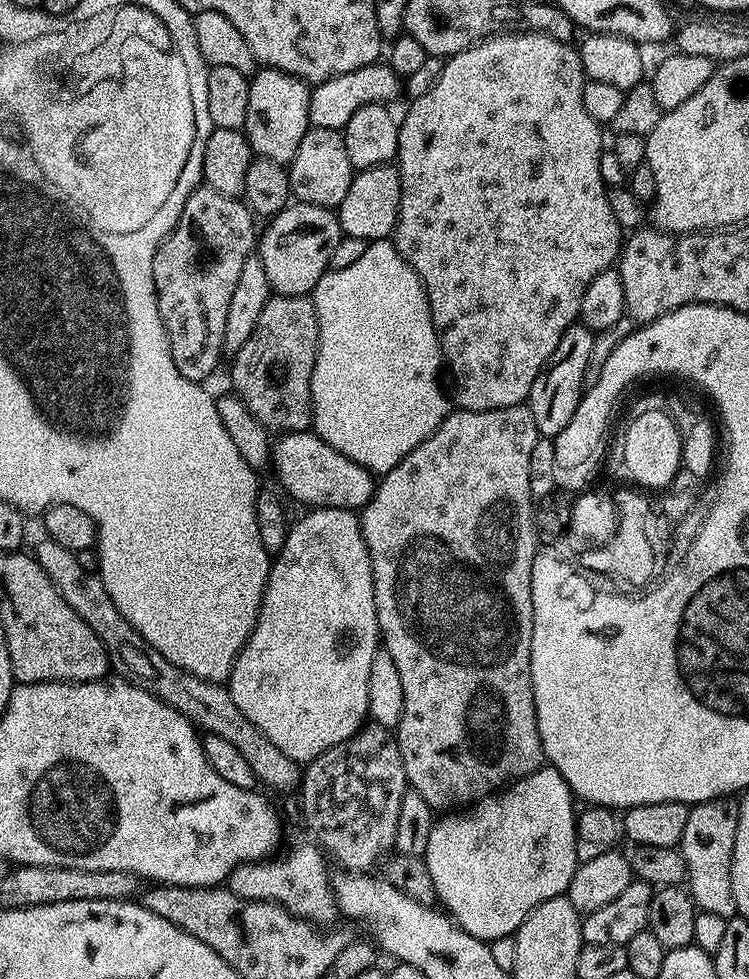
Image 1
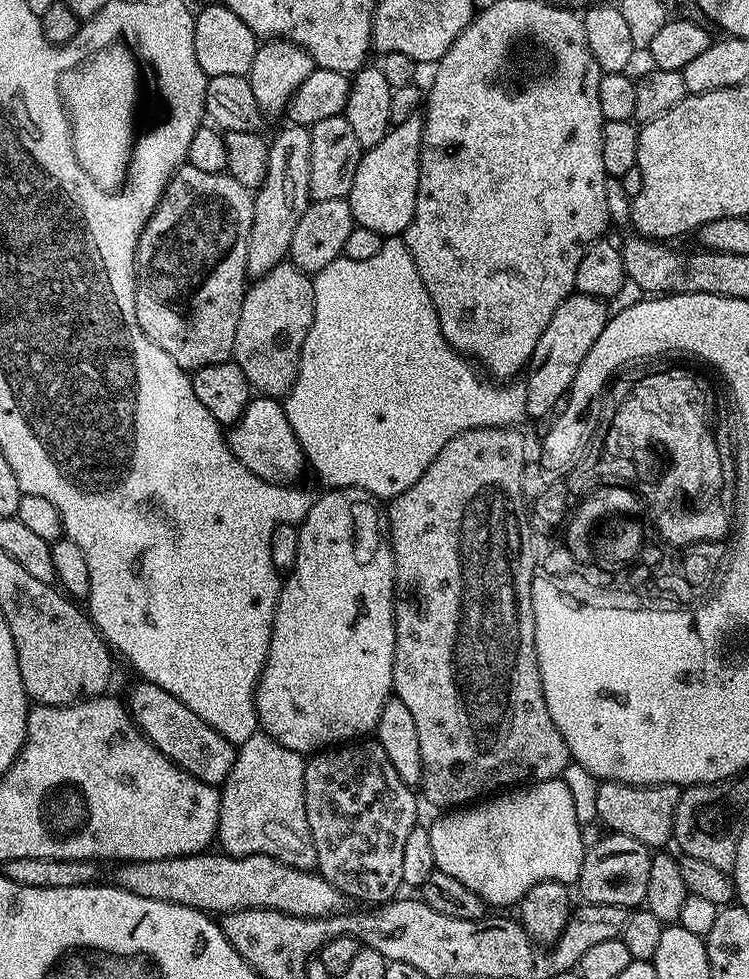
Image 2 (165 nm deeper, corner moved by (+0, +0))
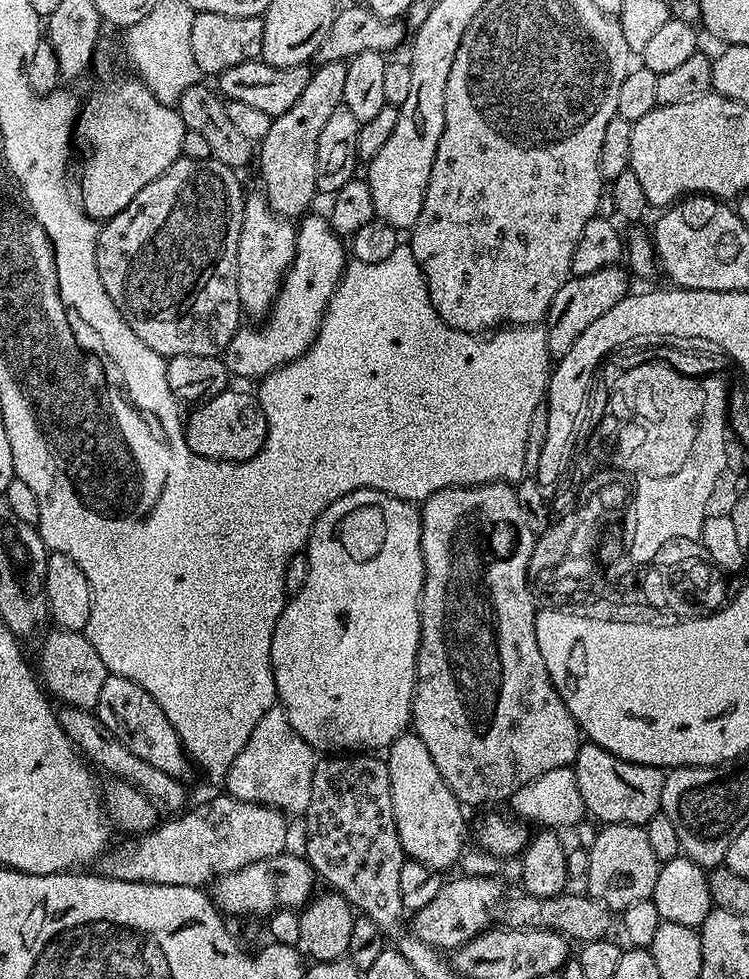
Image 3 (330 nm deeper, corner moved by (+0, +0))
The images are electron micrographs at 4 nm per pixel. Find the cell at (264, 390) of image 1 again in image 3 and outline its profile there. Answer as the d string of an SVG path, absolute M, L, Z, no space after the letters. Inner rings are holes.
M249 191L244 198L242 234L238 234L238 258L236 281L240 307L245 313L263 317L272 309L272 303L280 293L280 284L294 262L297 225L291 219L277 216L263 191Z

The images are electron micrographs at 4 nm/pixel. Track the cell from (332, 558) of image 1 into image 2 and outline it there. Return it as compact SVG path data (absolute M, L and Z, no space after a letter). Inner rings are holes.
M333 488L313 499L306 518L299 521L298 558L292 571L287 573L280 589L276 617L270 638L270 650L264 663L264 672L256 685L256 719L259 727L282 746L301 754L315 754L357 738L375 733L382 706L393 695L392 675L394 674L394 646L396 645L396 619L392 602L396 590L396 567L392 561L392 546L388 539L386 512L381 501L365 488Z

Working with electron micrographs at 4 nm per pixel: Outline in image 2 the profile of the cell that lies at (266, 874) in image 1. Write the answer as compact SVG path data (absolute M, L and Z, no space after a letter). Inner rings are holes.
M263 730L256 731L236 749L234 766L219 785L218 844L230 856L273 856L291 868L316 867L314 838L306 822L304 765L301 753L282 746Z

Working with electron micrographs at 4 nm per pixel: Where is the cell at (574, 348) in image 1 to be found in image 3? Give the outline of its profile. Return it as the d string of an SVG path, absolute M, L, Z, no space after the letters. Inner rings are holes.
M623 267L603 268L596 270L594 274L582 274L581 276L572 276L554 294L554 302L550 302L548 314L546 317L546 331L548 334L548 355L552 358L559 358L578 342L578 334L582 330L587 330L594 321L602 318L606 310L618 306L624 296L629 295L628 288L629 273Z

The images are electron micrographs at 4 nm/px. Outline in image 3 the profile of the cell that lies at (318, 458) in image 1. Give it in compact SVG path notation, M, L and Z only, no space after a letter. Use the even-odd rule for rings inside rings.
M222 391L189 411L192 413L189 416L187 413L184 437L190 450L207 460L228 460L232 464L240 464L265 451L270 440L270 416L264 413L263 406L250 393L232 391Z

